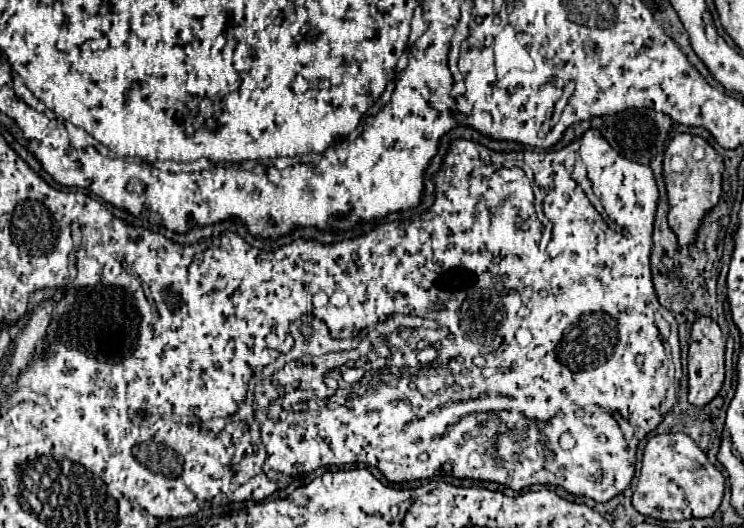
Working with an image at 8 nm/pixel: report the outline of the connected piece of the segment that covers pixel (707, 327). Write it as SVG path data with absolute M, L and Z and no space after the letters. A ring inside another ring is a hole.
M698 317L690 331L690 351L688 351L688 401L692 405L702 407L718 395L724 383L724 347L726 337L722 335L718 323L710 317Z

